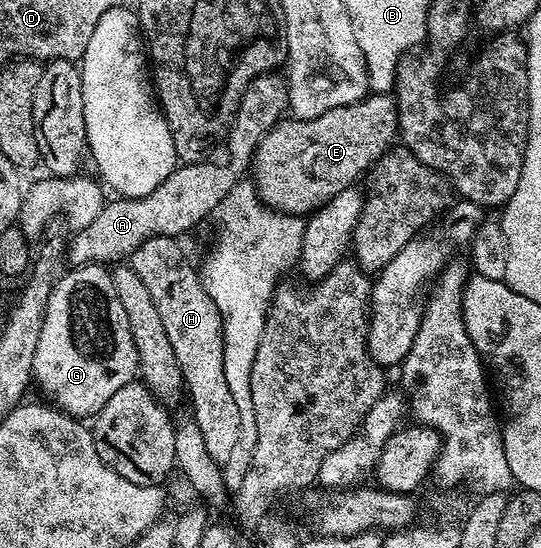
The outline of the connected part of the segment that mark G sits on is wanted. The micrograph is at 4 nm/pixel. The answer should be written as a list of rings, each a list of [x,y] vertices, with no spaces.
[[[100,264],[78,266],[56,279],[31,355],[31,377],[40,381],[41,388],[63,413],[73,416],[95,415],[118,389],[133,381],[138,370],[130,320],[126,320],[126,312],[122,312],[122,304],[118,304],[111,273],[103,268]]]

